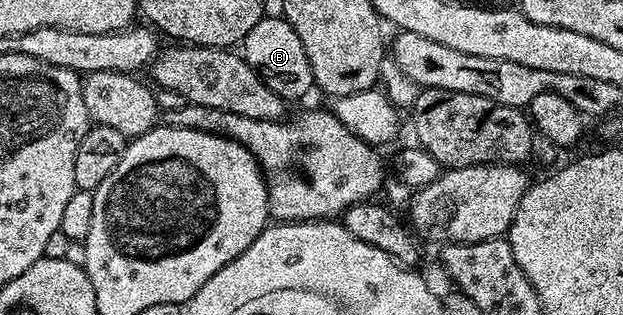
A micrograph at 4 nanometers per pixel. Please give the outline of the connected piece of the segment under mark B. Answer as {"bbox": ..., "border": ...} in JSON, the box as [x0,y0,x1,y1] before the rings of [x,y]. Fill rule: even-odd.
{"bbox":[242,16,313,98],"border":[[[283,16],[260,18],[258,24],[254,24],[254,28],[250,28],[244,37],[242,56],[279,98],[300,98],[308,89],[313,89],[312,69],[310,60],[306,60],[306,48],[302,48],[298,32],[294,32],[294,28]]]}

